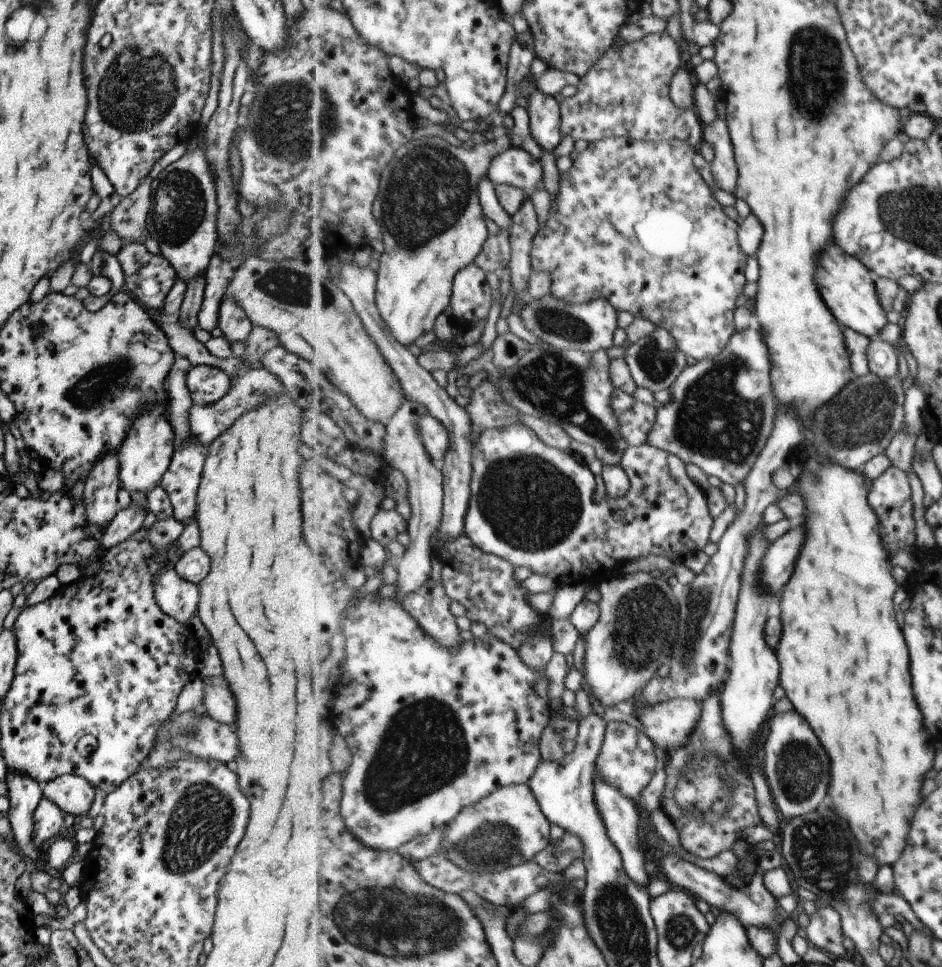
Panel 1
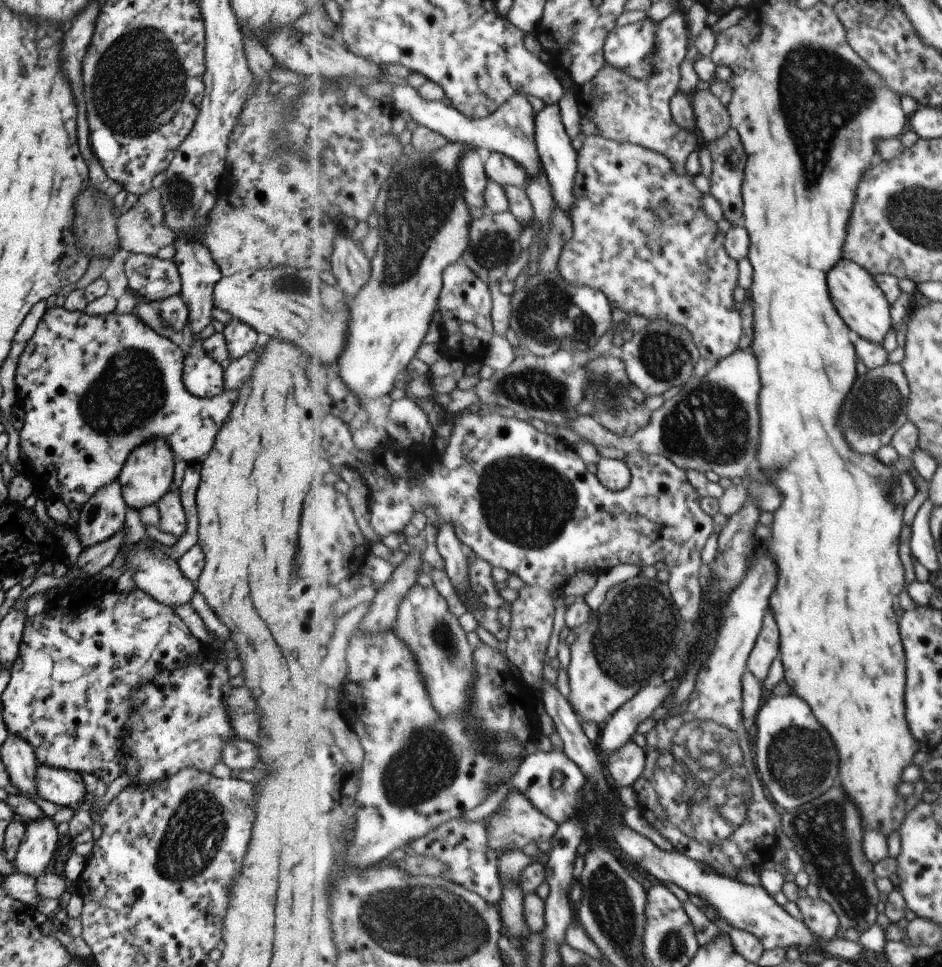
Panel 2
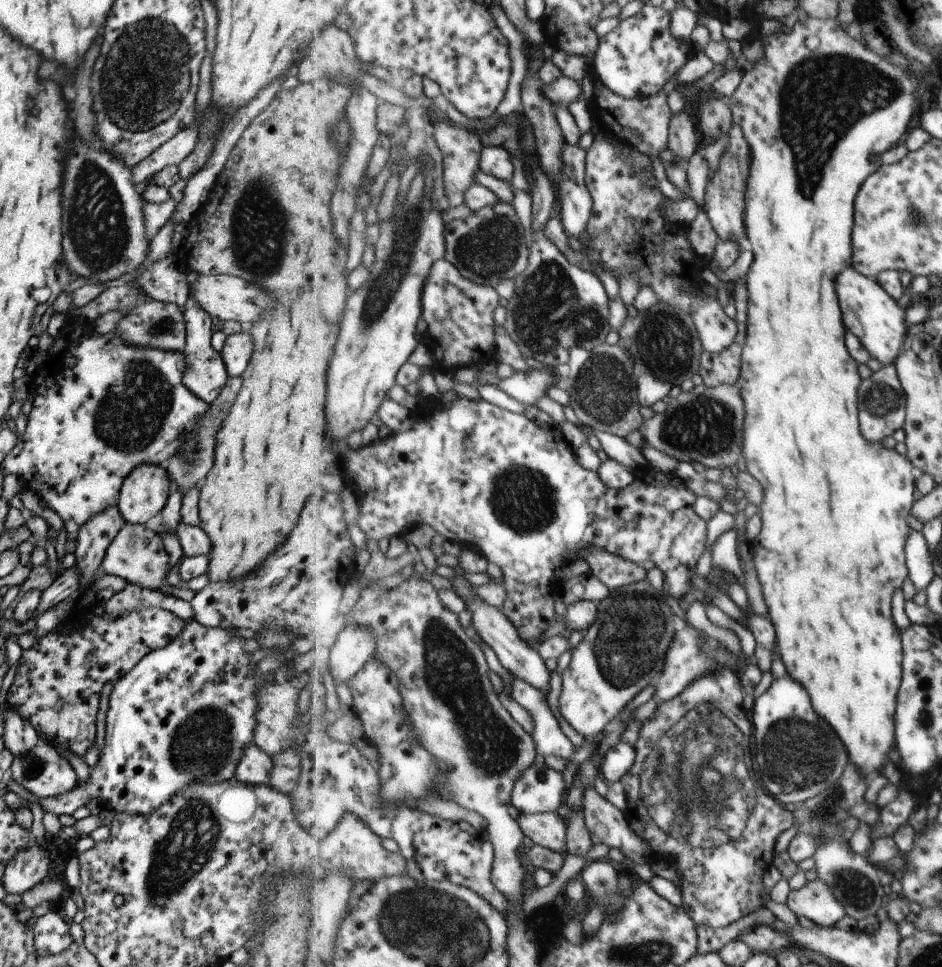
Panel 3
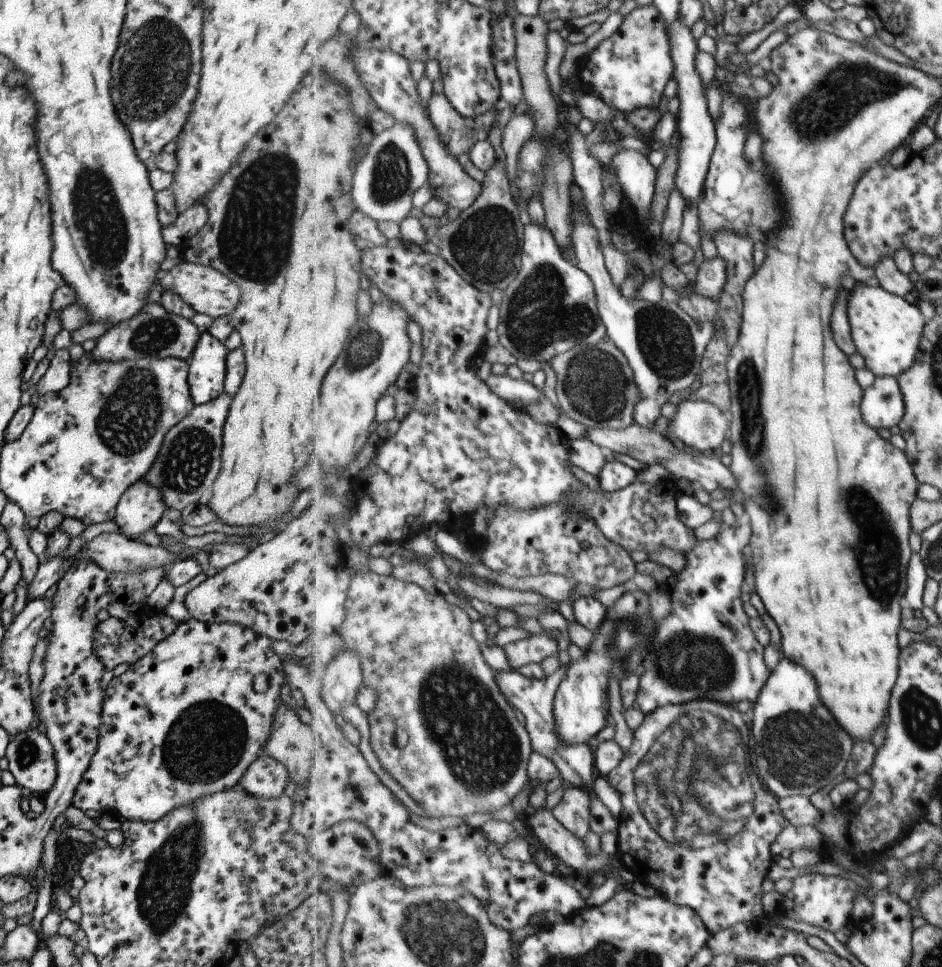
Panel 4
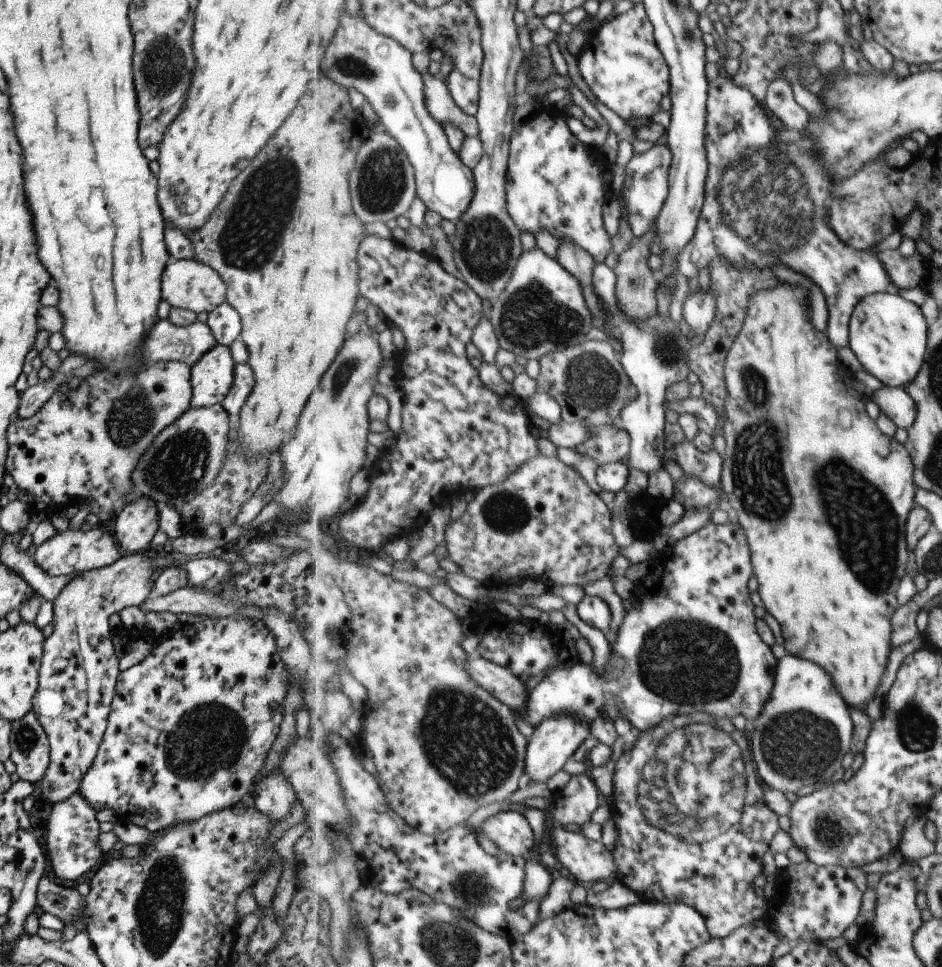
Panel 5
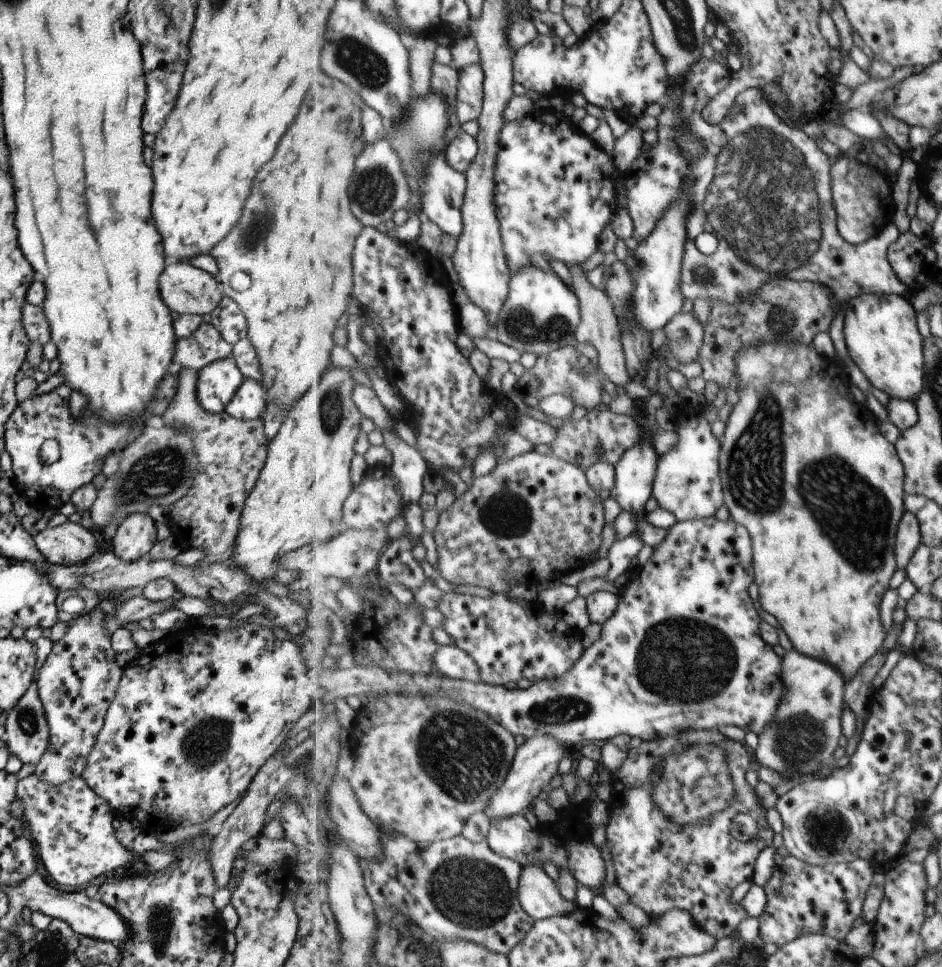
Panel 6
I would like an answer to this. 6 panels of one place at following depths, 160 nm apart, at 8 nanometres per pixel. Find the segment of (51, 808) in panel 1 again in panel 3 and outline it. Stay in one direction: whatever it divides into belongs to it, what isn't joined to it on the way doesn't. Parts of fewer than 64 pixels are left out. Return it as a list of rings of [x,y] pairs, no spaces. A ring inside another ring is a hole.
[[[29,841],[4,867],[1,882],[6,894],[21,894],[47,878],[49,855],[46,849]]]

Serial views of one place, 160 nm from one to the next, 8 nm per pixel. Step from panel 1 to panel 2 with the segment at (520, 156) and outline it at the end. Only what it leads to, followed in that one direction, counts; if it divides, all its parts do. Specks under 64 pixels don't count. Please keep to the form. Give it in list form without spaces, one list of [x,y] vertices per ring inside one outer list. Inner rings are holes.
[[[499,151],[492,152],[484,165],[490,180],[503,186],[515,185],[525,188],[530,180],[528,170],[524,166]]]

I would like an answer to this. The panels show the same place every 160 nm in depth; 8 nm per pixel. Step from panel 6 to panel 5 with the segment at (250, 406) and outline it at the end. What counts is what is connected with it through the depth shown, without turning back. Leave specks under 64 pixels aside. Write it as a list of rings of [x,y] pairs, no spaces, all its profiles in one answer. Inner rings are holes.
[[[246,362],[235,363],[231,386],[220,402],[230,419],[233,419],[243,406],[247,396],[250,395],[253,383],[253,375],[249,365]]]

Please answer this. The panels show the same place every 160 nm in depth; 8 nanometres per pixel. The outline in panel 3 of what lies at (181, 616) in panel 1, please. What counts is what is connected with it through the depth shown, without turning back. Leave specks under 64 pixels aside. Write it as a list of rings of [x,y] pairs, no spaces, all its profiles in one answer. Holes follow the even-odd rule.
[[[124,522],[123,527],[104,549],[99,568],[103,574],[119,576],[130,584],[136,584],[152,591],[160,591],[161,586],[166,584],[167,562],[168,555],[152,525]]]

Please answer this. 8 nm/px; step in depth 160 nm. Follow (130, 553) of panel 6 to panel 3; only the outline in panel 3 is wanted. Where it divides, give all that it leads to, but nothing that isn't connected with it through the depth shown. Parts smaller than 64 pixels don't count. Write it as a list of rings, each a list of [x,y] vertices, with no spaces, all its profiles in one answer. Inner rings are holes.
[[[141,463],[122,480],[116,507],[124,522],[151,525],[170,492],[163,465]]]

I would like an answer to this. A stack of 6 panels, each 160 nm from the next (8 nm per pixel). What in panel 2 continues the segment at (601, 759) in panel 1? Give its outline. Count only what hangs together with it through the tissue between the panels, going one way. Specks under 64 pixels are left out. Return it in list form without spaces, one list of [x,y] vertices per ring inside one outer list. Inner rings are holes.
[[[631,740],[606,757],[605,768],[619,788],[622,786],[633,788],[646,771],[646,762],[646,749],[638,742]]]

